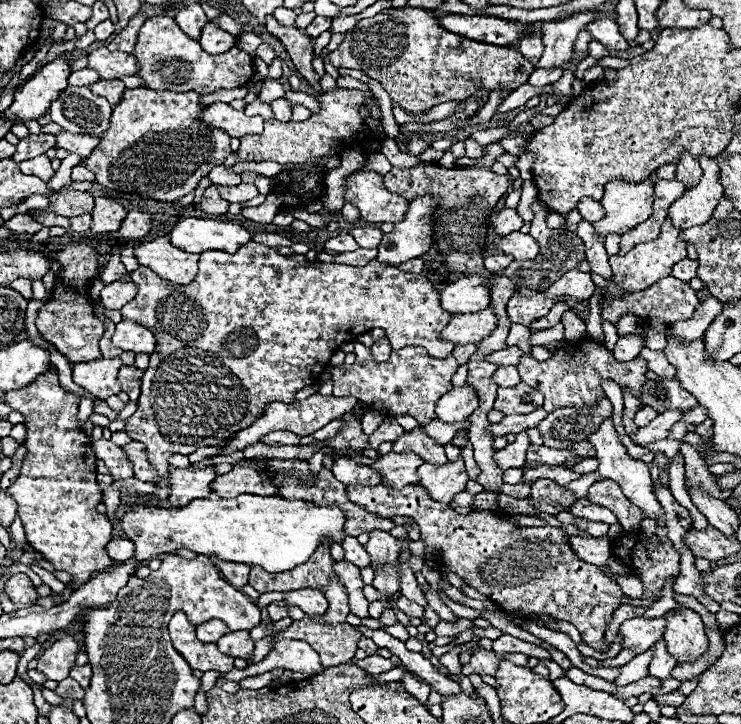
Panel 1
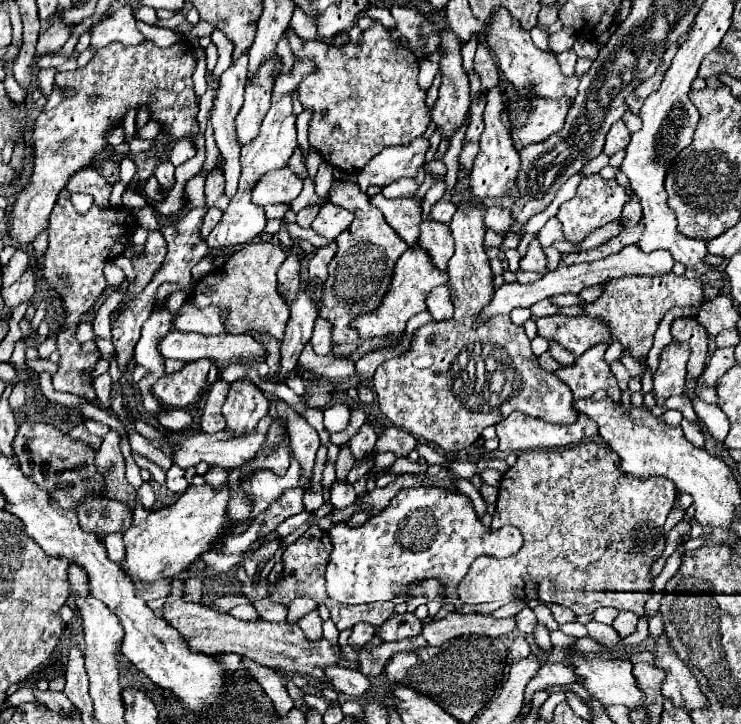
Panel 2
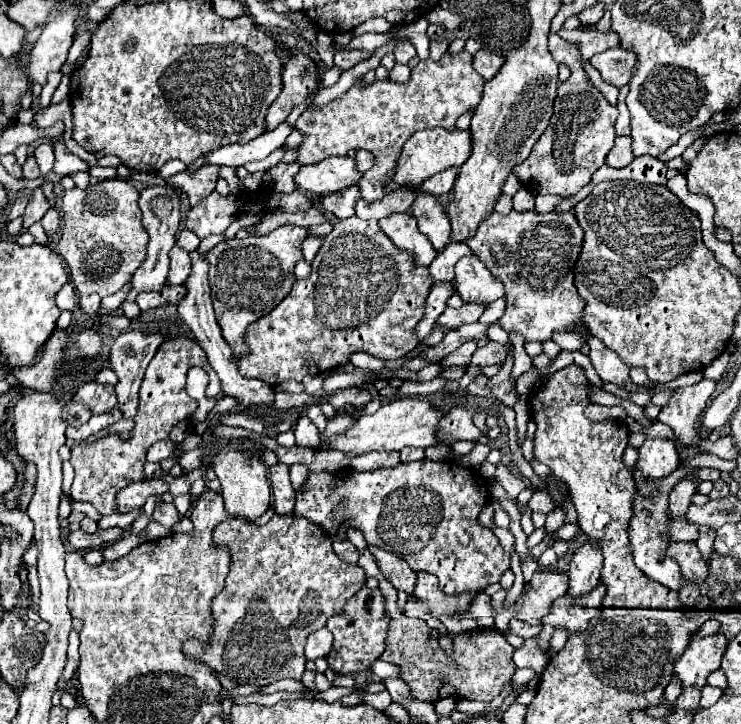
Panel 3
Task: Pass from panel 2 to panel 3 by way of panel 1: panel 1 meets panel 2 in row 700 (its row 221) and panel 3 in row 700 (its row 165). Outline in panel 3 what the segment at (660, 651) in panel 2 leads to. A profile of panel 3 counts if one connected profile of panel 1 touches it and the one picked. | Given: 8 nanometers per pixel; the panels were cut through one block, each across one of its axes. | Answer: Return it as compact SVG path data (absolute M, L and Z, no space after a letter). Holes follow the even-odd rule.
M704 686L704 688L702 688L702 698L700 698L700 704L714 704L720 696L722 696L722 690L720 690L720 688Z

